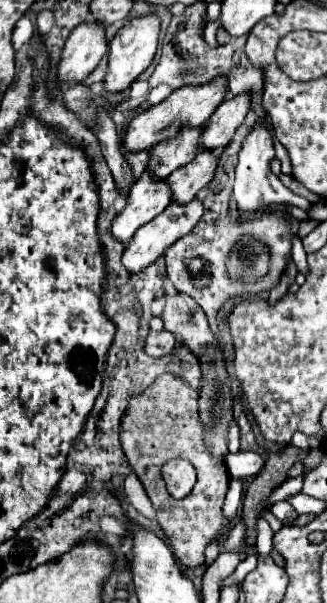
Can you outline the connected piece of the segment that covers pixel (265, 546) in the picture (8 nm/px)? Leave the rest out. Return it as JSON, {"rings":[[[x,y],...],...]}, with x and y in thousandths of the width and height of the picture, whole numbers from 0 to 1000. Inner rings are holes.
{"rings":[[[792,857],[786,866],[786,914],[801,920],[823,920],[832,912],[832,892],[835,881],[820,866],[804,859]]]}

